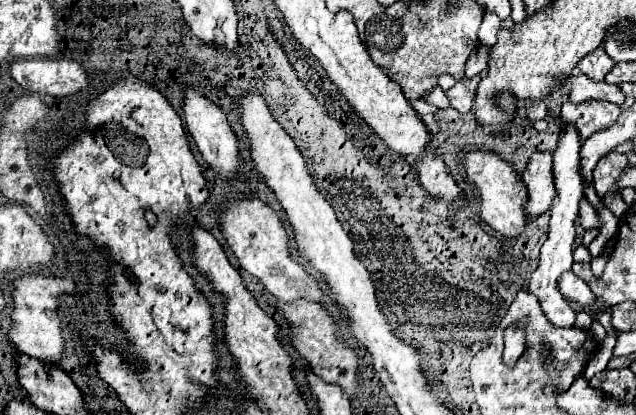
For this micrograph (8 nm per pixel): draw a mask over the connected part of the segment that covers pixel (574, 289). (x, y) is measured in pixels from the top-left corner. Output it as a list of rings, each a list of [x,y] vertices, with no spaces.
[[[566,272],[562,278],[558,278],[558,290],[562,292],[562,296],[566,296],[566,300],[578,302],[582,308],[596,306],[596,296],[588,288],[588,284],[574,272]]]

